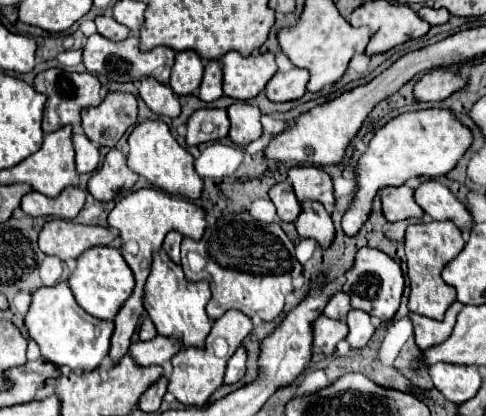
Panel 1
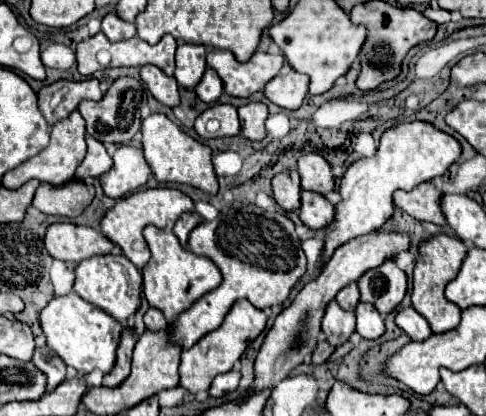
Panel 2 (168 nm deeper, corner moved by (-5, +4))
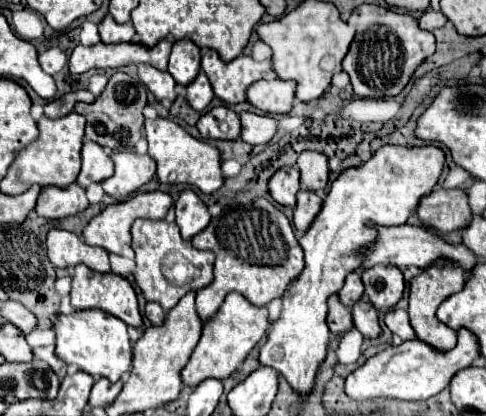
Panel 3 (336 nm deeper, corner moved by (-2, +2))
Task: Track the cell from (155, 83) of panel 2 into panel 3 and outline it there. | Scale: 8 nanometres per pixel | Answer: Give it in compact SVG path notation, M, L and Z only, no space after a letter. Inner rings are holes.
M149 64L139 66L139 78L145 82L145 86L155 94L157 100L175 100L175 80L169 72L161 72Z

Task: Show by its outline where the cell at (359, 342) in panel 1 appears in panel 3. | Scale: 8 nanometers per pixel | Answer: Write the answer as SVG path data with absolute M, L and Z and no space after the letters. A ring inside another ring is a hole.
M361 298L353 306L353 326L365 336L365 338L377 338L381 334L379 326L379 314L371 302Z

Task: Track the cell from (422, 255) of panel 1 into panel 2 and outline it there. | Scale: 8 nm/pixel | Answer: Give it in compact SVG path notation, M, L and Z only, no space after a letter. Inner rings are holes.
M434 234L428 240L422 240L418 246L418 254L420 260L414 266L414 288L412 288L412 306L416 312L420 312L428 324L432 326L432 330L436 334L440 332L448 332L454 330L460 322L460 308L456 304L450 304L450 300L446 300L444 296L444 288L446 284L458 274L460 264L466 256L468 248L464 246L464 242L456 236L450 234Z

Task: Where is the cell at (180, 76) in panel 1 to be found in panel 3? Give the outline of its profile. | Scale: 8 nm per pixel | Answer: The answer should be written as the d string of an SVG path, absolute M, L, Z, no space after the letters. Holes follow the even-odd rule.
M187 38L177 40L173 44L171 58L169 58L169 72L175 78L175 82L187 86L199 74L199 66L201 66L199 46L195 46L195 42Z

